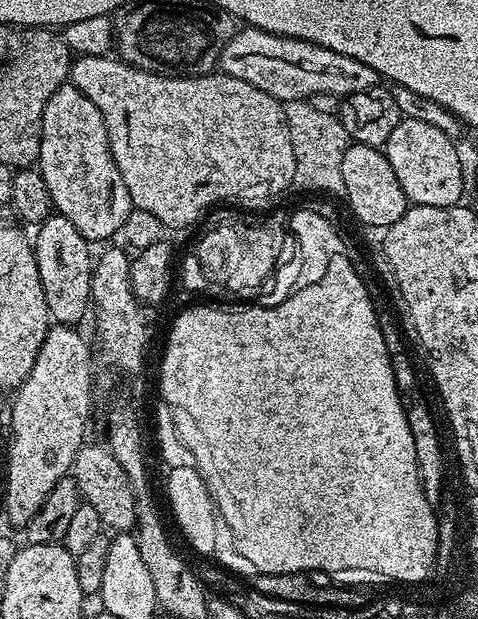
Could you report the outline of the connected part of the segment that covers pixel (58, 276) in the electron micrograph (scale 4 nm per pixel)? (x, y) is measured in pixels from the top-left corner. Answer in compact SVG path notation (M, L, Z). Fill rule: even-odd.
M52 214L43 224L37 225L36 231L33 233L32 243L34 246L34 257L38 263L40 270L40 286L44 286L44 302L48 302L48 314L54 324L69 324L71 326L81 325L81 320L88 316L88 309L91 307L90 299L90 279L94 273L94 260L92 252L90 256L91 241L86 240L80 234L80 230L76 230L76 226L72 226L72 222L68 222L68 218Z

